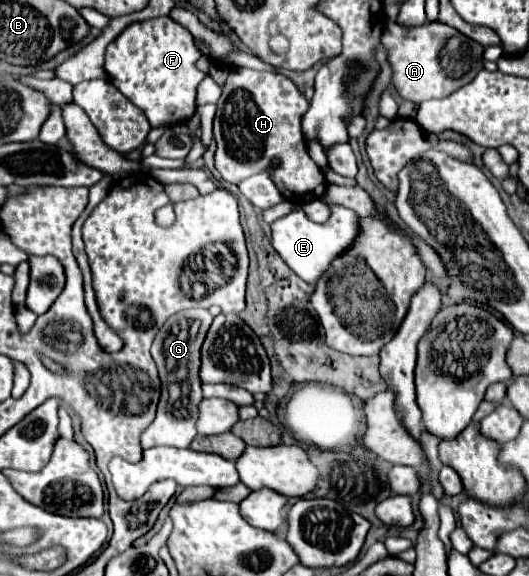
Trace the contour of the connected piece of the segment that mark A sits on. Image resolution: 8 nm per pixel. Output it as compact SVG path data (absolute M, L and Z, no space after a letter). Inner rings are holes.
M389 22L381 42L389 52L389 62L393 66L393 84L397 94L403 100L409 100L415 104L453 94L461 86L469 84L483 68L485 46L481 46L479 42L473 42L471 38L463 36L455 28L441 22L431 22L425 26L417 26L413 30L399 26L395 22Z

